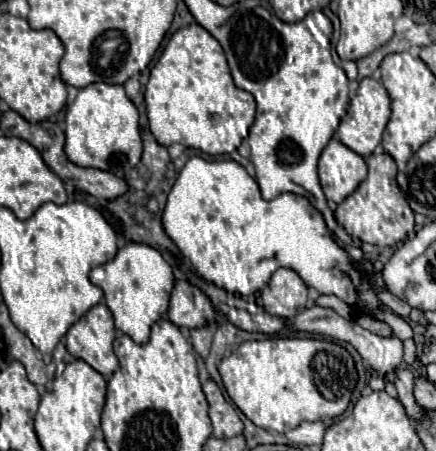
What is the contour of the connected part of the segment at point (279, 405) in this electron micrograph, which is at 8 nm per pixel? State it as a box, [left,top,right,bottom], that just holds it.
[218,337,356,433]

